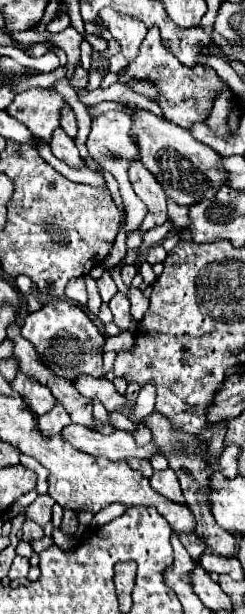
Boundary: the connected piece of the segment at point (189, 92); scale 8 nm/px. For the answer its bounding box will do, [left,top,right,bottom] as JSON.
[119,28,225,130]

